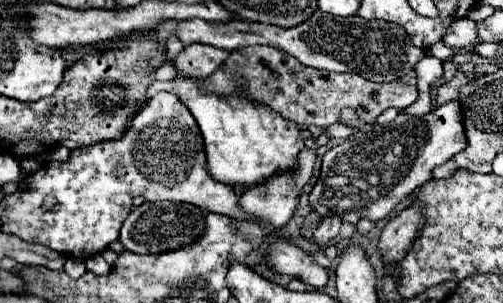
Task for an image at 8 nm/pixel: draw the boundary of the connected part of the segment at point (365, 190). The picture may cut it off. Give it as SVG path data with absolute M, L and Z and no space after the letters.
M448 101L426 115L398 115L394 121L356 131L322 157L320 177L310 193L310 205L320 215L338 215L342 221L384 219L414 189L434 179L434 167L446 163L466 147L460 101Z

